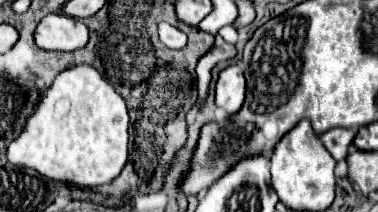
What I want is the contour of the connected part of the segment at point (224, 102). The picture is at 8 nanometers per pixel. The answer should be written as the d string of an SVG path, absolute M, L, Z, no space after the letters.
M232 64L224 68L216 82L216 98L214 98L216 106L226 110L228 114L234 114L238 112L238 108L242 108L244 94L246 94L246 80L240 66Z

